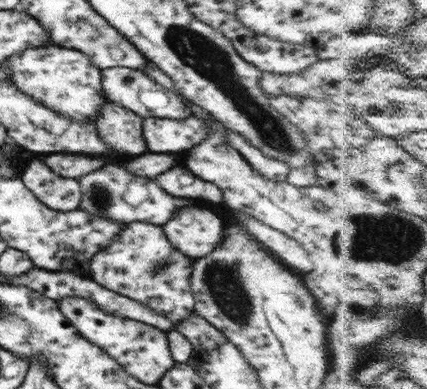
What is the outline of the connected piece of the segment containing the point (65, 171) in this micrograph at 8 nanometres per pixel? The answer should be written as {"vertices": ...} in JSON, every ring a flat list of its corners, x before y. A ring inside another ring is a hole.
{"vertices":[[54,153,46,157,46,165,54,169,54,173,65,178,78,180,79,177,92,173,94,169,102,169,108,159,102,157,88,157,88,155,62,155]]}

